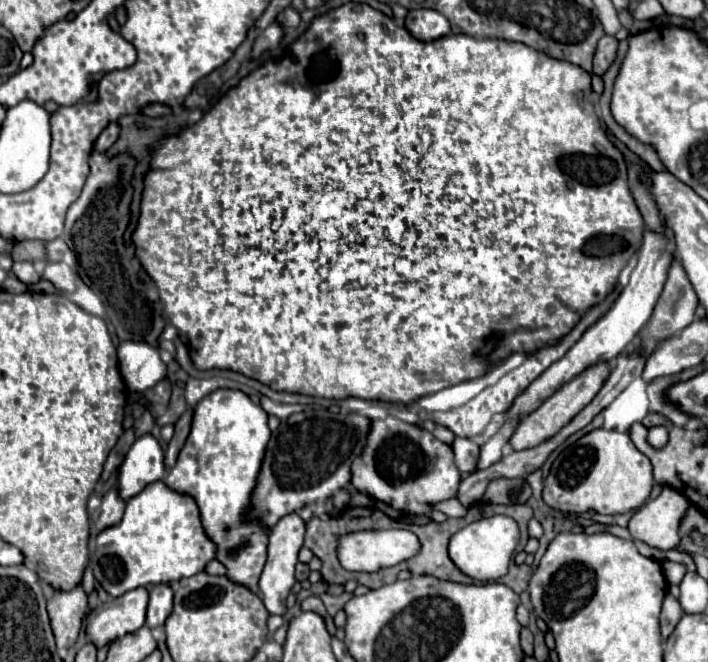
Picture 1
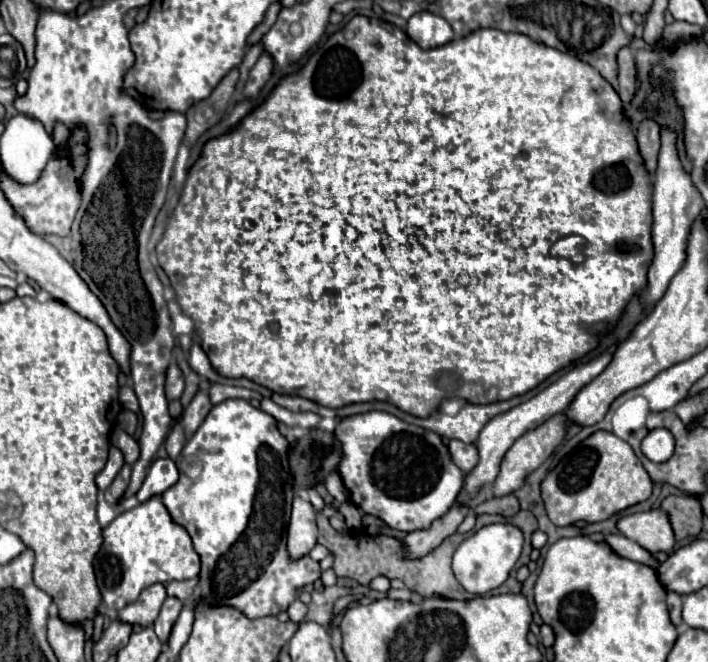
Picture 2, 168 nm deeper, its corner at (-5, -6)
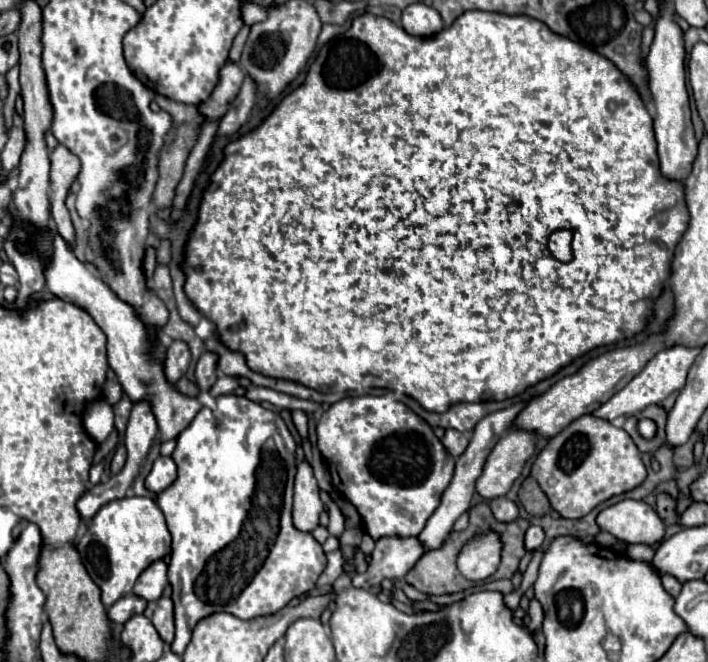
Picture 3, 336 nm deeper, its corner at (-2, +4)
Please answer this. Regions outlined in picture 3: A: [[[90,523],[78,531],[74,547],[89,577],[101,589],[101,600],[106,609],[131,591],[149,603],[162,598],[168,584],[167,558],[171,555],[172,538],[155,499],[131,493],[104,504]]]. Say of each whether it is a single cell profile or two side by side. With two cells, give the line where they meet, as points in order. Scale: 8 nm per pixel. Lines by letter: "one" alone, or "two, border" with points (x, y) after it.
A: two, border (166, 559), (161, 558), (153, 561), (136, 578), (132, 585), (132, 591)

